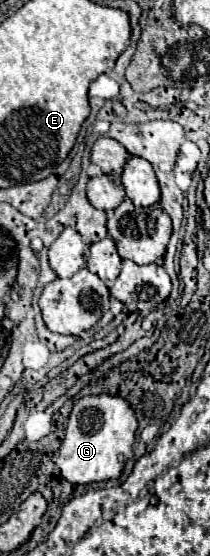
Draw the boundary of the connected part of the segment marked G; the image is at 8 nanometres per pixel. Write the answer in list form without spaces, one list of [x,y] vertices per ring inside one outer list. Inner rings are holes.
[[[89,394],[75,400],[67,418],[65,438],[61,442],[57,466],[71,484],[89,484],[119,478],[125,460],[133,456],[133,442],[137,432],[137,416],[131,404],[113,394]]]

